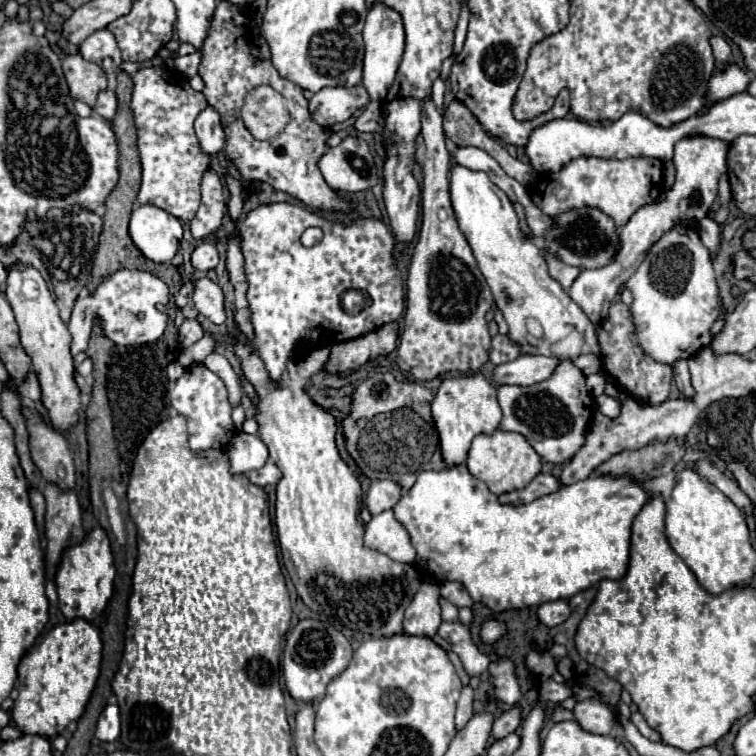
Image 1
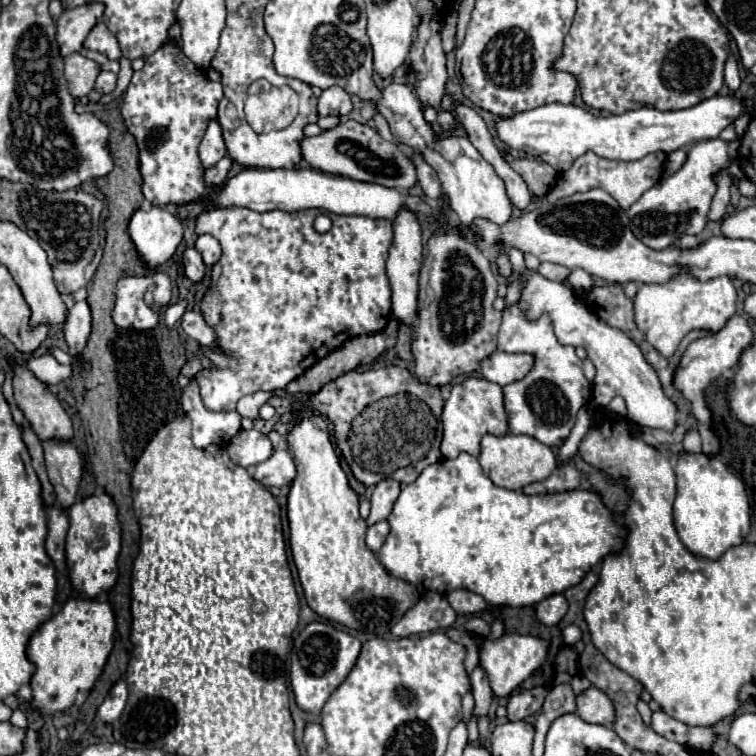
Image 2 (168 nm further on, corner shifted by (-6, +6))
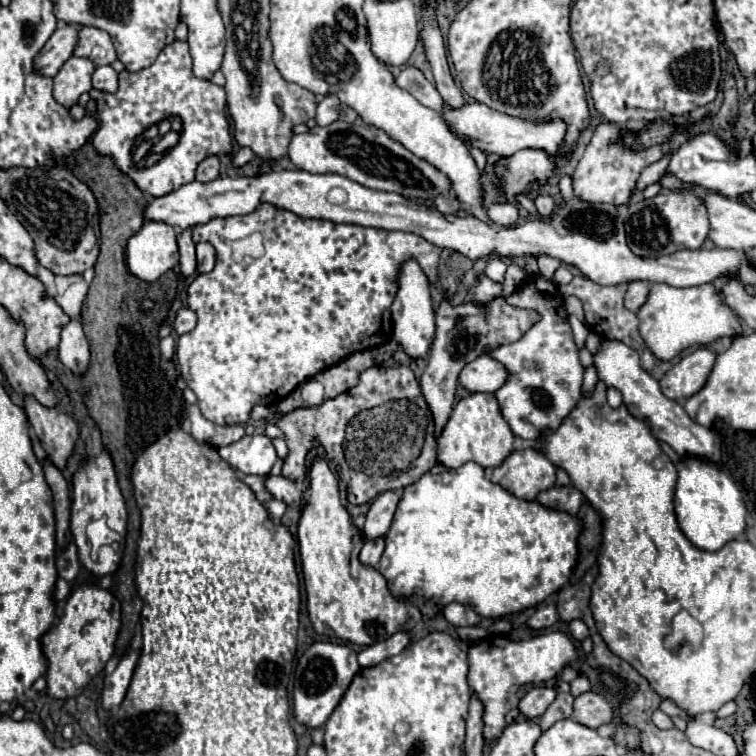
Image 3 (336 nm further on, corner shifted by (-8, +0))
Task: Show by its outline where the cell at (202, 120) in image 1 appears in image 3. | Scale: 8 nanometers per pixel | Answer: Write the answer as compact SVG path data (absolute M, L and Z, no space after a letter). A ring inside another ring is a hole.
M208 155L204 161L200 161L196 169L196 179L202 183L214 181L218 177L218 171L220 171L220 159L216 155Z

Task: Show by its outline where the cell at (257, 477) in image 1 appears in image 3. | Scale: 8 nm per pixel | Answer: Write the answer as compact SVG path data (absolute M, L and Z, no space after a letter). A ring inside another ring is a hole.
M268 475L264 479L264 487L274 499L284 501L286 505L298 505L298 501L300 501L296 483L284 475Z

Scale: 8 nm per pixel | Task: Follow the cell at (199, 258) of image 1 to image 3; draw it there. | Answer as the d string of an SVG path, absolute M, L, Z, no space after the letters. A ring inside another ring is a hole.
M198 243L196 245L196 257L198 257L198 273L210 273L216 265L216 249L210 243Z

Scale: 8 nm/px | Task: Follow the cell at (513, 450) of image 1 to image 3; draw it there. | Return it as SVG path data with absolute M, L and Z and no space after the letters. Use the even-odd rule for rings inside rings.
M524 449L512 451L502 465L494 467L490 481L520 499L534 501L542 489L550 489L556 483L554 471L556 467L542 451Z

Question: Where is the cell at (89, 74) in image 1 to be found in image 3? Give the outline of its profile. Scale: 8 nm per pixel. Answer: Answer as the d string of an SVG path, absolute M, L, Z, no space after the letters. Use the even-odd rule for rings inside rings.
M70 57L54 77L54 97L58 103L72 107L82 93L92 89L92 73L96 65L90 59Z

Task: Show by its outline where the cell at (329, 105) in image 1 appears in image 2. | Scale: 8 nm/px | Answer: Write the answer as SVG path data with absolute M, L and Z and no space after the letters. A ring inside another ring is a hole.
M328 87L318 99L318 115L348 115L352 111L350 95L342 87Z

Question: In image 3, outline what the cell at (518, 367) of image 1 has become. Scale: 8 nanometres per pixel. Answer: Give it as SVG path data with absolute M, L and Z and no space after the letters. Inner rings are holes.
M480 355L462 369L460 385L472 393L494 393L508 381L508 377L510 371L502 363L498 363L490 355Z

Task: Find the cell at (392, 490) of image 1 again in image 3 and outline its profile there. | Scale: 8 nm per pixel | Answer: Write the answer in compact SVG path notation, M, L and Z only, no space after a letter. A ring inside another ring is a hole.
M384 491L372 501L370 511L366 513L366 525L362 529L366 539L376 539L386 535L386 531L390 529L392 517L396 513L398 501L400 501L398 491Z

